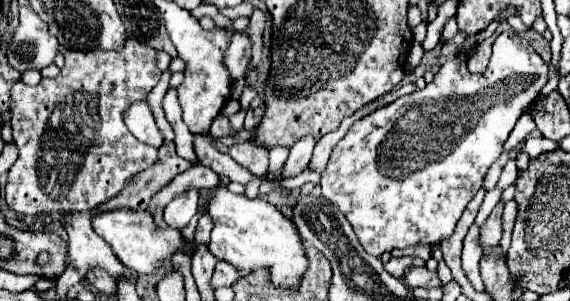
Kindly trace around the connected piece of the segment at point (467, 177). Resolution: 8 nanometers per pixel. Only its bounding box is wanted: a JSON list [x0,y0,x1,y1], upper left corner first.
[321,32,549,256]

